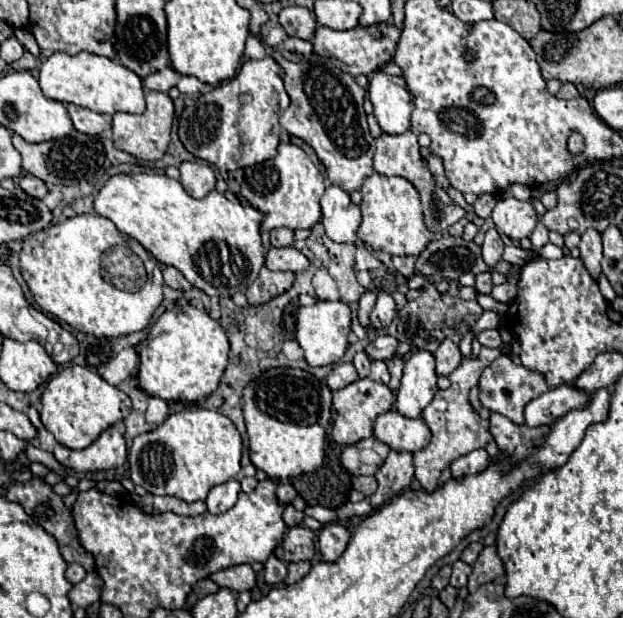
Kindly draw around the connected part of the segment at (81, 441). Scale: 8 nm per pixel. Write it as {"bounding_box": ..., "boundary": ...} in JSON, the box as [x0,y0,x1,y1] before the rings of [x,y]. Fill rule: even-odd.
{"bounding_box":[41,365,131,449],"boundary":[[[69,365],[53,375],[41,395],[41,421],[53,437],[69,449],[85,449],[101,431],[121,421],[131,411],[131,399],[117,387],[109,385],[99,373],[81,365]]]}

